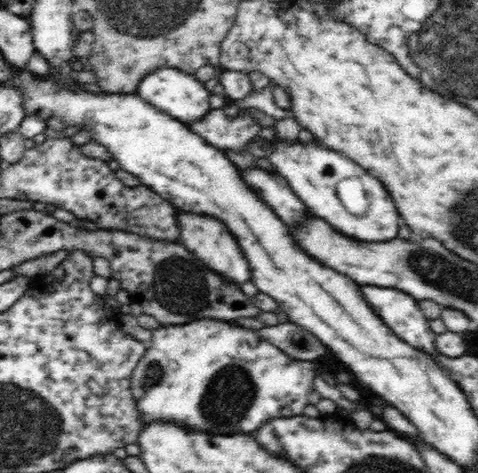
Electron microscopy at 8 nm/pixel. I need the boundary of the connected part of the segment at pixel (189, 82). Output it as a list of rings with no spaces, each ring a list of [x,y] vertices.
[[[162,66],[160,70],[150,70],[146,73],[137,83],[136,94],[148,104],[155,106],[186,126],[190,122],[204,117],[210,109],[211,92],[204,87],[204,84],[195,75],[171,66]]]

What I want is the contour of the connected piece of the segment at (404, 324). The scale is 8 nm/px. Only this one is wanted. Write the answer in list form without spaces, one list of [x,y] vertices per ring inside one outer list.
[[[361,285],[364,300],[380,316],[396,335],[417,349],[428,348],[434,356],[440,356],[434,348],[434,332],[428,326],[418,302],[411,293],[400,292],[396,288]]]

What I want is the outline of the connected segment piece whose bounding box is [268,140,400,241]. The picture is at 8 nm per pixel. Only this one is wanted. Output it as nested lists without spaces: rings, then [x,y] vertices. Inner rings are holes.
[[[276,140],[270,146],[268,160],[307,206],[308,212],[323,217],[340,232],[364,241],[387,241],[397,236],[400,214],[384,184],[340,152],[322,148],[320,144]]]

